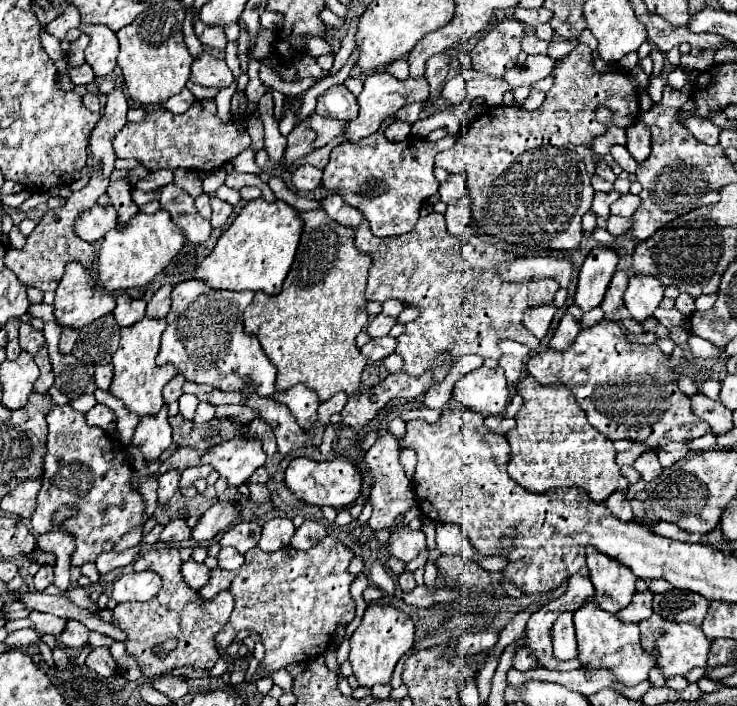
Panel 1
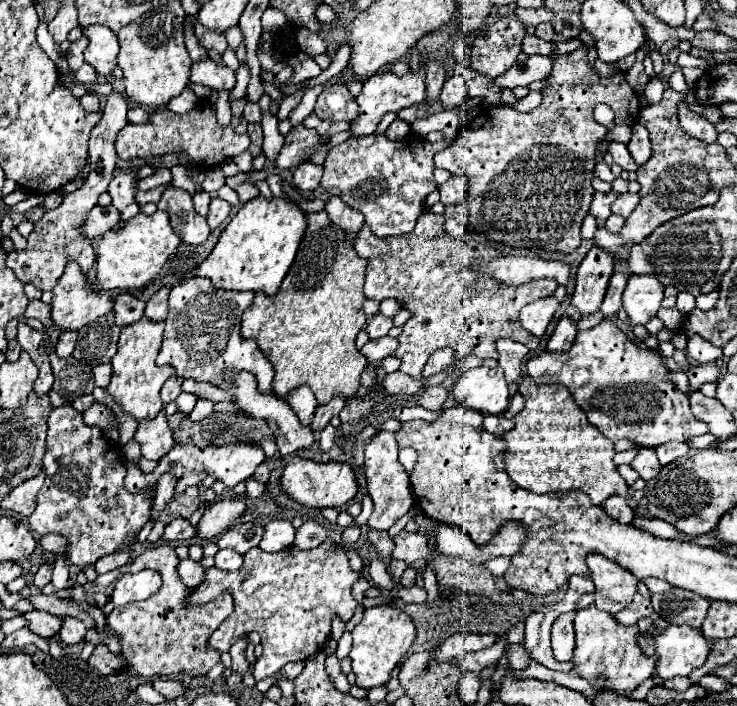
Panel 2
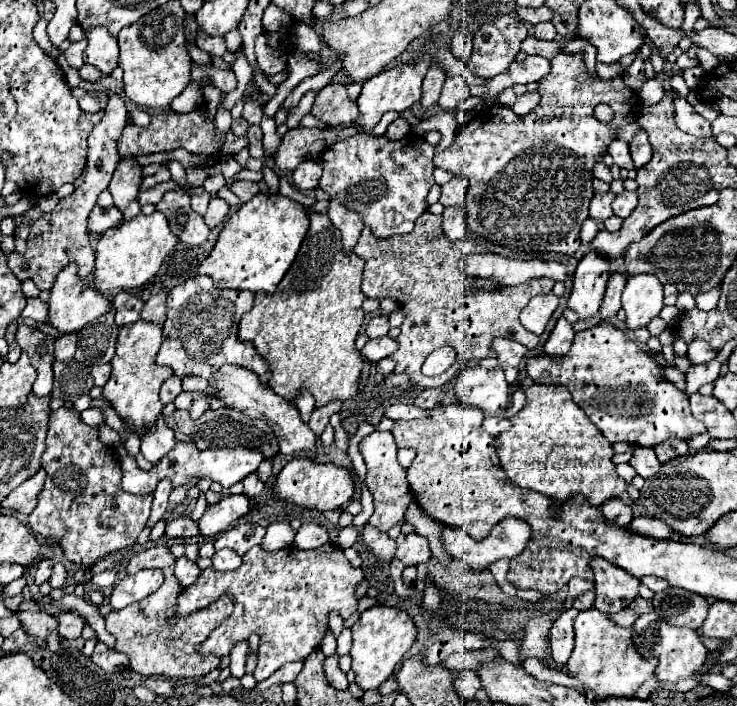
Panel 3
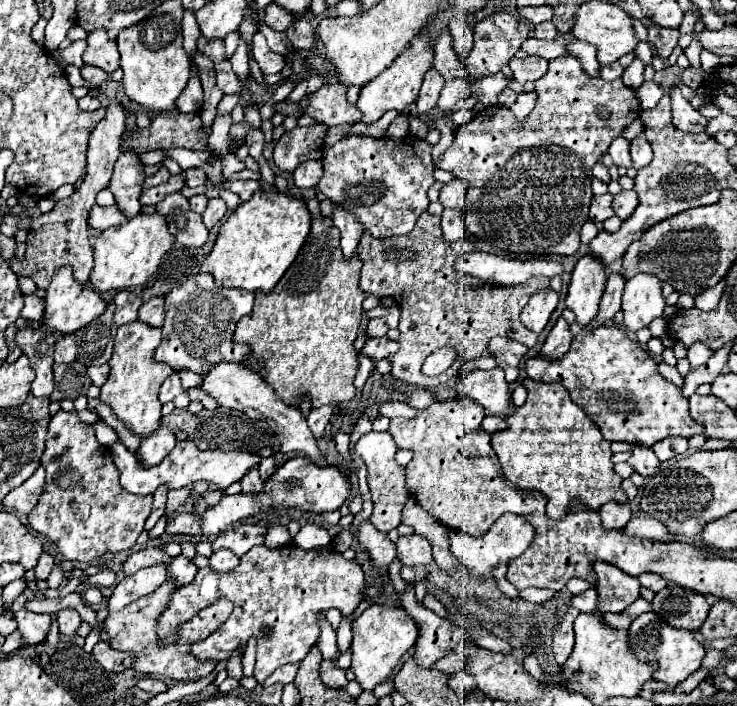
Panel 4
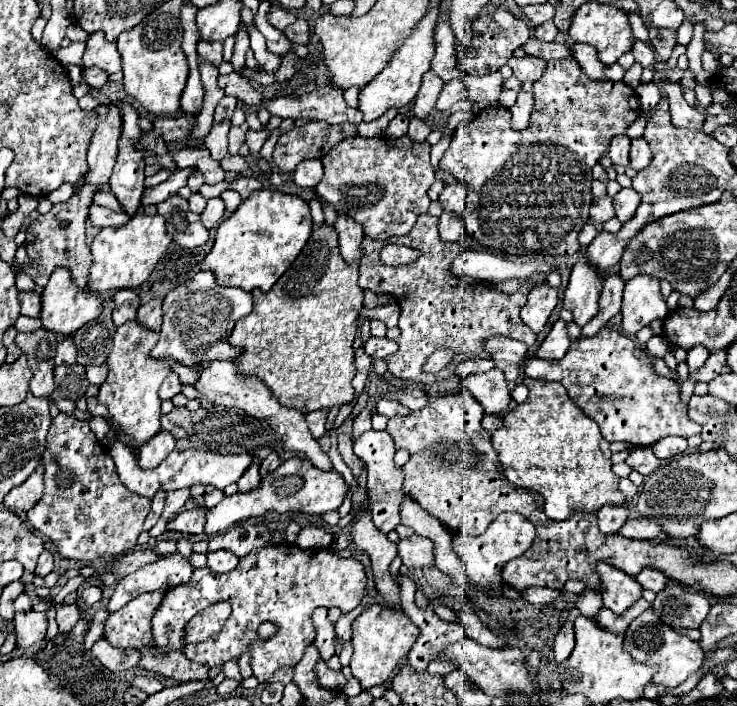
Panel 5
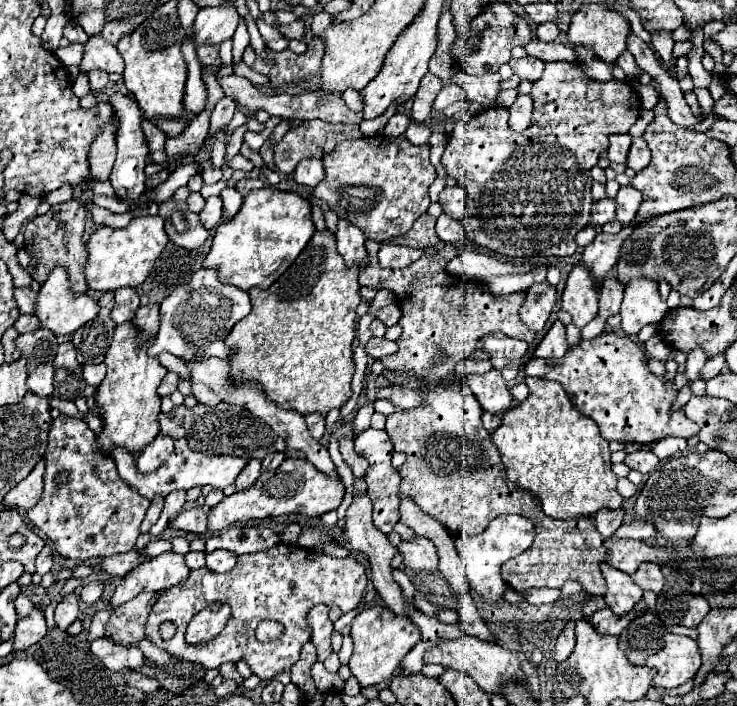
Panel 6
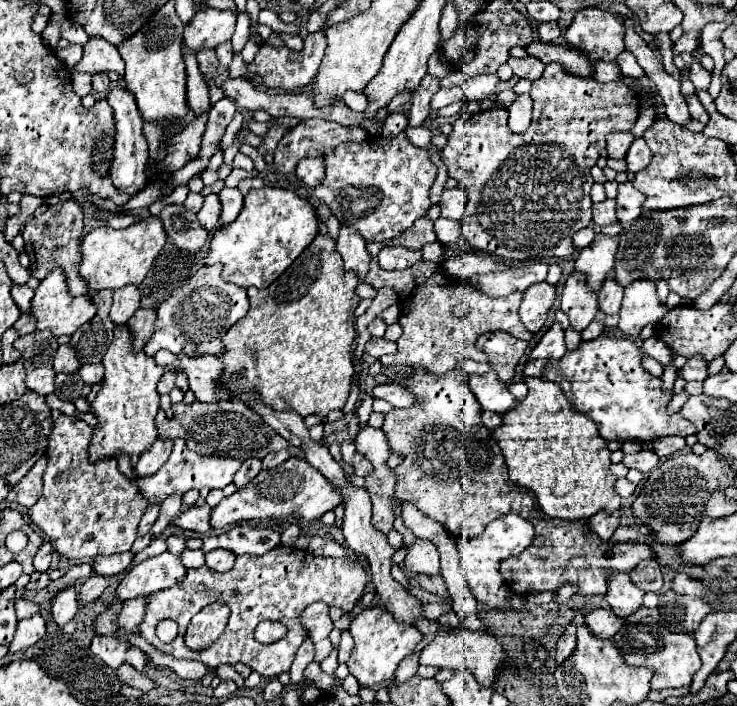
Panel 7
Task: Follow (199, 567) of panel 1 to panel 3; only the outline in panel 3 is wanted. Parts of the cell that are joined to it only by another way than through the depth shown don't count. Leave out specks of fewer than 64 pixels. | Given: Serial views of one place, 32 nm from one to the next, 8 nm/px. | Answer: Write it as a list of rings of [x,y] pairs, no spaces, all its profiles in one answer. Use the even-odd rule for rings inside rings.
[[[182,556],[182,558],[176,560],[176,564],[174,564],[174,576],[178,578],[178,582],[180,582],[182,588],[194,584],[196,578],[198,578],[198,574],[200,574],[200,568],[196,566],[196,562],[188,560],[186,556]]]

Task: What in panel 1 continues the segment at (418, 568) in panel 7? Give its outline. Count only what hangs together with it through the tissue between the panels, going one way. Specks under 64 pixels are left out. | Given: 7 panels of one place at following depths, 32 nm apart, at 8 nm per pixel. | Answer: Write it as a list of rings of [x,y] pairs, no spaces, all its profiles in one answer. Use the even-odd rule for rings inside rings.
[[[404,526],[390,536],[390,554],[396,556],[398,560],[412,562],[424,550],[426,550],[426,536],[422,530],[412,532]]]

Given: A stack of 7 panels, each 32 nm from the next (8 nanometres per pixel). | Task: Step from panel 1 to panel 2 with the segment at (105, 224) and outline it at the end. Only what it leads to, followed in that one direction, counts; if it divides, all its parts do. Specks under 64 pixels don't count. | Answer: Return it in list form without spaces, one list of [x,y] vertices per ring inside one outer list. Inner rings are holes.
[[[94,206],[90,210],[90,214],[86,216],[86,224],[84,224],[84,234],[92,240],[102,236],[104,232],[108,232],[110,228],[118,226],[120,222],[120,212],[116,212],[114,206]]]

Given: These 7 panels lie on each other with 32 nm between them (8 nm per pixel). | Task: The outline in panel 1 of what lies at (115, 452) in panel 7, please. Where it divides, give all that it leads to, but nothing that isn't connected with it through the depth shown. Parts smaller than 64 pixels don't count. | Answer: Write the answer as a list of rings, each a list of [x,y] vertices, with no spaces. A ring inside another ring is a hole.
[[[144,316],[144,320],[128,326],[122,330],[120,334],[120,348],[112,358],[112,366],[114,366],[114,378],[110,384],[110,394],[116,396],[118,400],[124,402],[126,410],[134,412],[138,418],[144,416],[154,416],[154,412],[158,412],[164,402],[162,400],[162,388],[168,380],[172,380],[178,372],[174,366],[166,364],[166,366],[156,366],[156,354],[160,348],[160,336],[166,328],[166,320],[154,320]]]

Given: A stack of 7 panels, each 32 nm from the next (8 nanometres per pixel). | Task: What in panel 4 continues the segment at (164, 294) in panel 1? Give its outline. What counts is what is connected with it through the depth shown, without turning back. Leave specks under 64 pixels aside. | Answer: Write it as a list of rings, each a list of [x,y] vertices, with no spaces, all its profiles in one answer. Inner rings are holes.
[[[152,298],[146,304],[142,304],[138,320],[154,328],[160,328],[164,324],[164,298]]]

